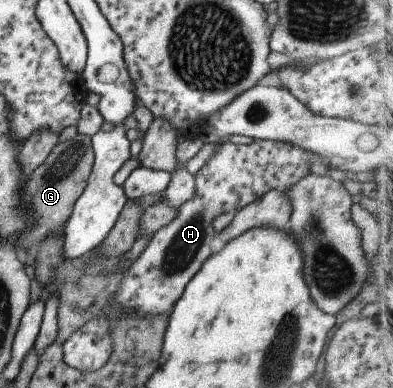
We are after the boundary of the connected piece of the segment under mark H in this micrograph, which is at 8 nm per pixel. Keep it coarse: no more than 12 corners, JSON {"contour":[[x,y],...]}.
{"contour":[[281,141],[216,143],[195,195],[123,273],[62,361],[97,371],[121,315],[165,315],[212,255],[211,221],[309,173]]}

